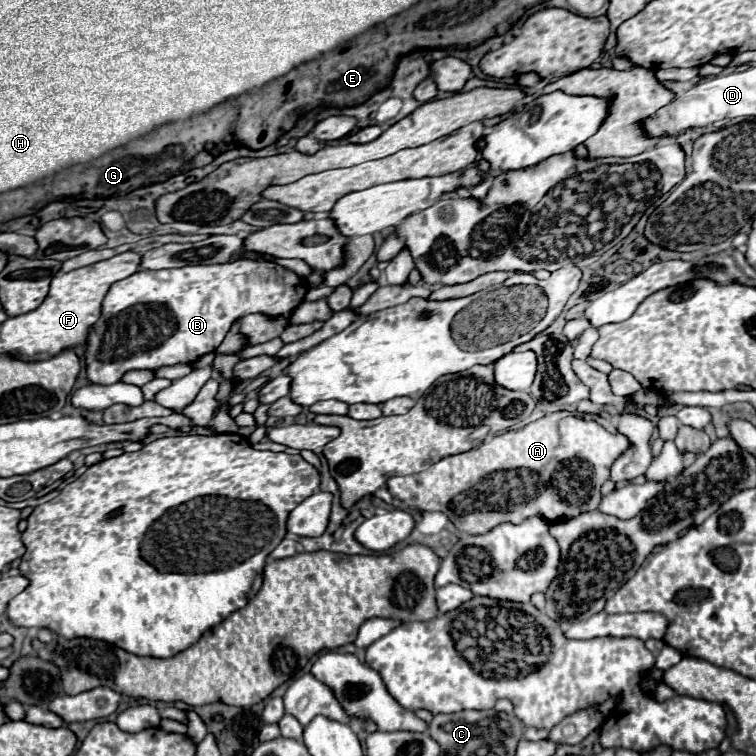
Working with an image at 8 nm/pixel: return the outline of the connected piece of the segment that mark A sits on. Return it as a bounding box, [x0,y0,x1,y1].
[387,412,629,534]

